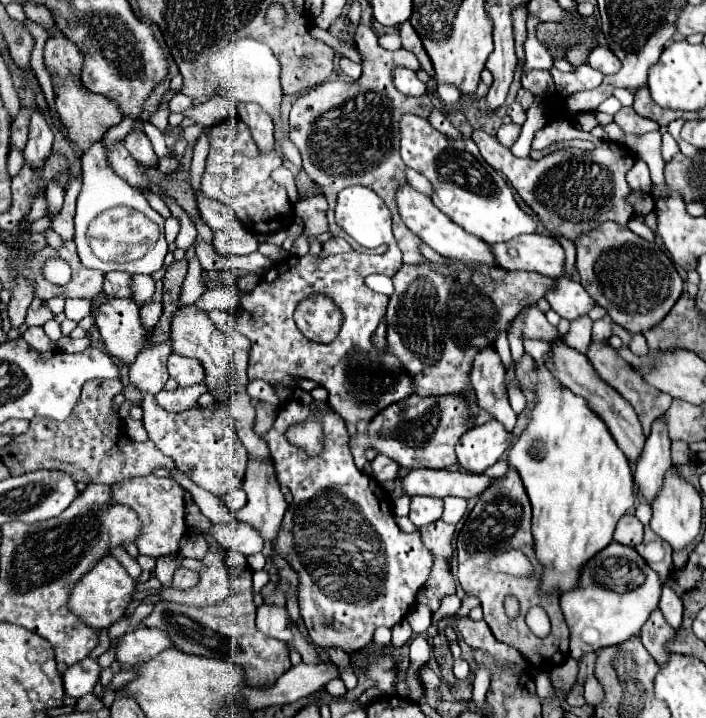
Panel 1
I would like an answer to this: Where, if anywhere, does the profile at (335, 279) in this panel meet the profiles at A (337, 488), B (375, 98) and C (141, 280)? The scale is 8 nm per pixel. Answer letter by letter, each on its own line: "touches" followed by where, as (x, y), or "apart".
A: touches (336, 411)
B: touches (400, 250)
C: apart

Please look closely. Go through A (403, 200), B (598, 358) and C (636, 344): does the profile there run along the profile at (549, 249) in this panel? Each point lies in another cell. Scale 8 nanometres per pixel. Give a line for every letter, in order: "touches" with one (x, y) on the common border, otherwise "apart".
A: touches (492, 254)
B: apart
C: apart

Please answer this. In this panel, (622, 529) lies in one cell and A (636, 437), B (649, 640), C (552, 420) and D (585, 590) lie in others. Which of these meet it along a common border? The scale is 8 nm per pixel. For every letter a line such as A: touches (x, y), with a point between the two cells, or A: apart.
A: apart
B: apart
C: touches (617, 522)
D: touches (623, 544)

